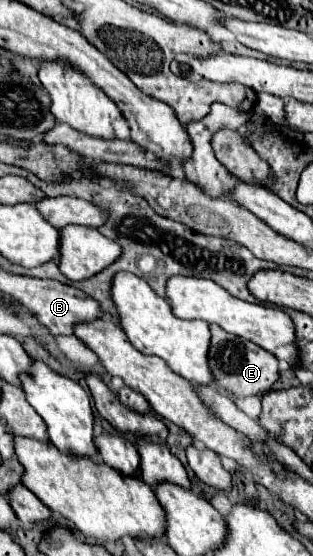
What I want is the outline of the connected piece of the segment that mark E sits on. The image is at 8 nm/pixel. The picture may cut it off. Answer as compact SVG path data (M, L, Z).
M210 325L210 351L208 351L208 361L210 369L214 375L214 381L234 393L236 397L250 397L250 395L262 395L266 393L272 383L278 379L278 359L264 351L262 347L248 343L242 337L228 335L222 331L218 325Z

